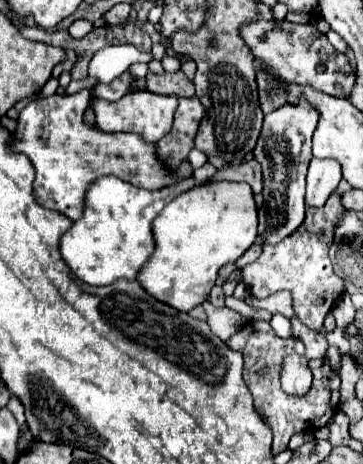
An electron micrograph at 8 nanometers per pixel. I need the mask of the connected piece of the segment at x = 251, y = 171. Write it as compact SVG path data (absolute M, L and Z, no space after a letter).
M250 159L250 161L246 161L246 163L240 163L240 165L236 165L236 167L220 169L220 171L212 177L212 181L214 181L214 179L218 179L218 181L222 181L222 179L246 181L246 183L252 187L254 193L260 193L260 191L262 191L262 169L260 169L260 165L258 165L254 159Z

